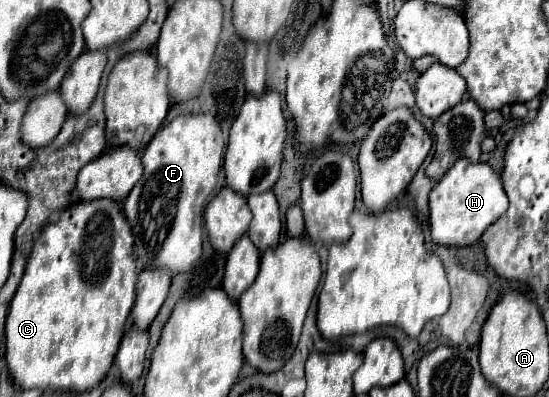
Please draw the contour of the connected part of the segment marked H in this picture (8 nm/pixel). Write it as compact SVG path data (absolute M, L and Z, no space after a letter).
M459 159L443 179L433 187L429 195L429 223L431 223L431 241L439 245L473 245L483 231L493 225L507 211L507 193L503 189L501 175L493 171L487 163L473 163Z

